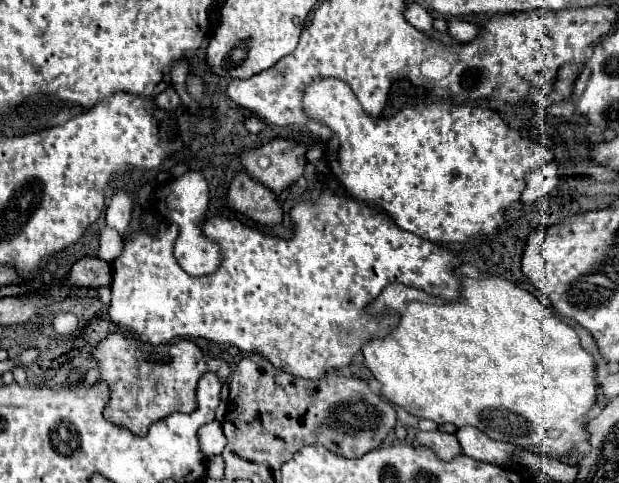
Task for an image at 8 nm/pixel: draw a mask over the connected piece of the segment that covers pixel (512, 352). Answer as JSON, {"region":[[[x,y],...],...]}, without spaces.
{"region":[[[464,277],[462,283],[464,283],[464,291],[456,301],[442,303],[442,299],[432,297],[420,289],[414,289],[408,285],[388,285],[378,295],[378,299],[370,305],[372,313],[384,313],[384,311],[400,313],[400,323],[388,337],[372,339],[362,349],[366,365],[370,367],[374,377],[382,383],[382,395],[420,419],[432,419],[438,425],[440,423],[452,423],[456,427],[472,425],[472,427],[480,429],[482,433],[486,433],[490,439],[512,443],[526,451],[538,449],[542,455],[550,455],[550,457],[568,457],[576,443],[590,441],[590,433],[586,431],[586,417],[588,417],[588,411],[596,405],[596,359],[594,359],[594,355],[588,353],[580,345],[580,337],[576,335],[576,331],[570,325],[558,321],[548,309],[544,309],[542,303],[532,293],[528,293],[520,287],[514,287],[510,281],[500,279],[500,277],[484,277],[480,281]]]}

